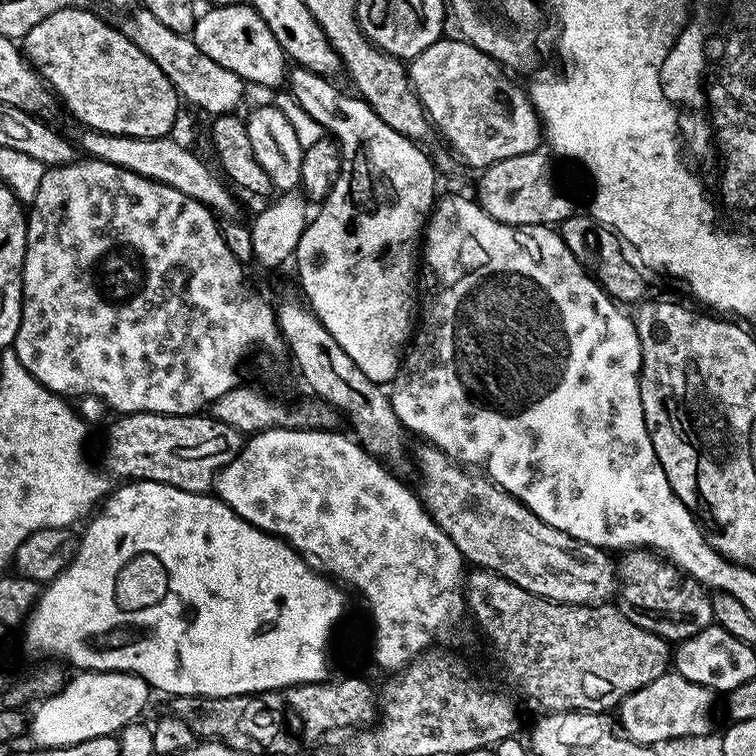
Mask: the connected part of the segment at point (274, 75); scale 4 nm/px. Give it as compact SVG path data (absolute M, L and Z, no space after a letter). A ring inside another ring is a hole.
M251 3L209 7L207 11L197 15L196 24L190 33L198 50L202 50L206 58L214 58L214 62L218 62L218 66L226 66L226 70L234 70L234 74L238 74L249 85L261 84L264 88L276 88L285 83L286 57L282 46L278 46L278 38L270 34L270 26L262 22Z

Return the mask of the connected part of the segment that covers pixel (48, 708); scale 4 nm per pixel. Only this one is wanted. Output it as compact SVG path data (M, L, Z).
M80 670L76 677L69 679L59 692L54 693L48 699L41 699L35 706L36 713L30 716L31 743L38 748L65 748L74 746L78 742L86 742L90 738L99 736L116 736L121 728L133 723L136 716L148 704L150 689L141 676L132 672L89 672Z

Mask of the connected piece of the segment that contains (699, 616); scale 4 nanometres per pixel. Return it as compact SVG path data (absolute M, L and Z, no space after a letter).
M634 548L623 553L624 556L618 560L618 576L633 588L636 593L632 596L632 604L637 608L631 617L633 622L642 626L647 632L653 632L669 642L679 642L689 640L694 634L698 634L703 628L713 627L711 595L709 589L698 583L692 576L687 576L681 572L675 564L669 562L665 557L652 550Z

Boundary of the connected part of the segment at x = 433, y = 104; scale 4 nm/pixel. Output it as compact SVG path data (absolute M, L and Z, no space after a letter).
M463 38L435 40L422 54L407 61L408 80L412 83L416 97L424 108L424 115L428 117L431 127L440 131L447 147L461 161L465 160L475 170L489 168L494 162L502 162L506 158L518 158L518 154L530 154L537 151L542 144L542 125L540 115L529 100L523 87L519 88L511 80L509 73L492 57L478 50Z

